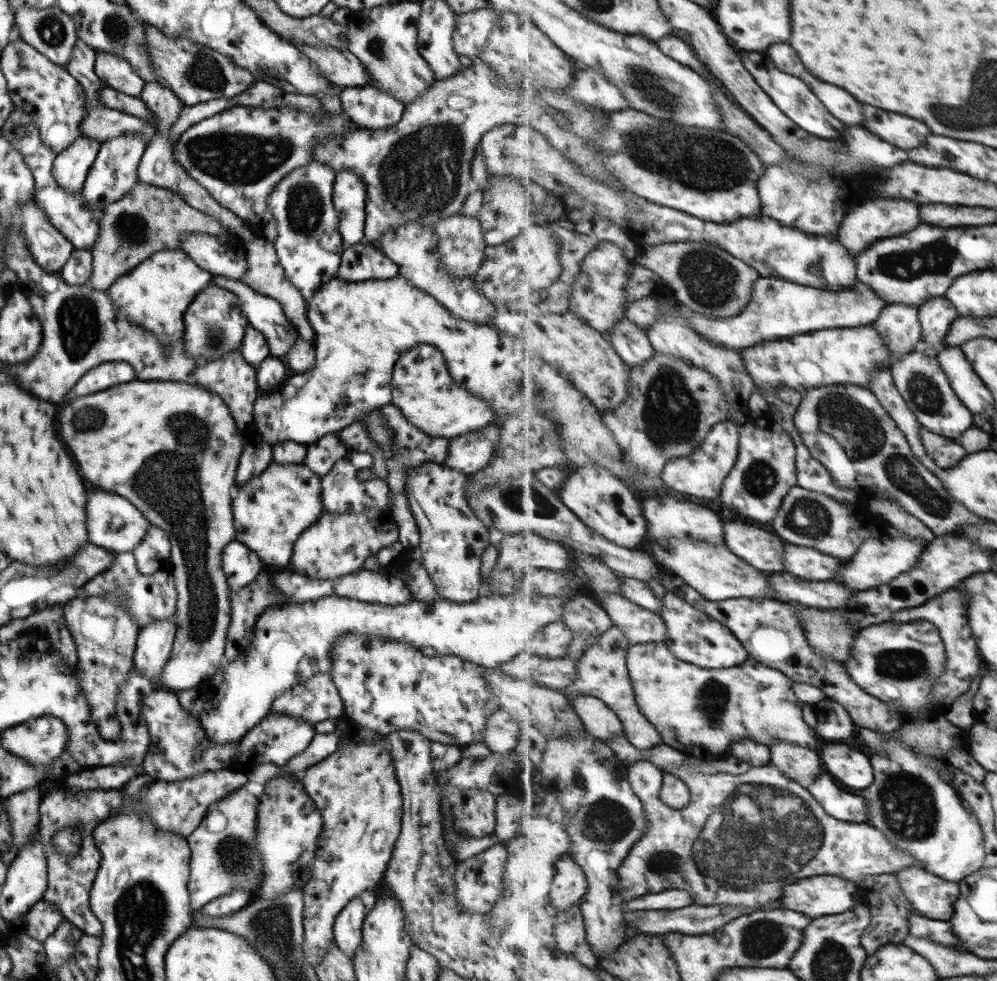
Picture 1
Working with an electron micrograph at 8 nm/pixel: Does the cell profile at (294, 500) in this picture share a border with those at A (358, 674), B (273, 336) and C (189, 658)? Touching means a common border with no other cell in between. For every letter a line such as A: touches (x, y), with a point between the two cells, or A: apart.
A: apart
B: apart
C: touches (231, 519)

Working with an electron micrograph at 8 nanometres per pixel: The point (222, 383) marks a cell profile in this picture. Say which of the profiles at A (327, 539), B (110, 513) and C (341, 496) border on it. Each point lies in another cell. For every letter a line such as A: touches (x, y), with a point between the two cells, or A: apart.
A: apart
B: apart
C: apart

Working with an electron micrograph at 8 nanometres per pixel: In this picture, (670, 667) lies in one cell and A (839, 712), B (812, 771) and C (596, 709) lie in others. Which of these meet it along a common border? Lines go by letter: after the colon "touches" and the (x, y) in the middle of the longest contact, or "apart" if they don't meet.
A: touches (818, 735)
B: touches (794, 743)
C: apart

